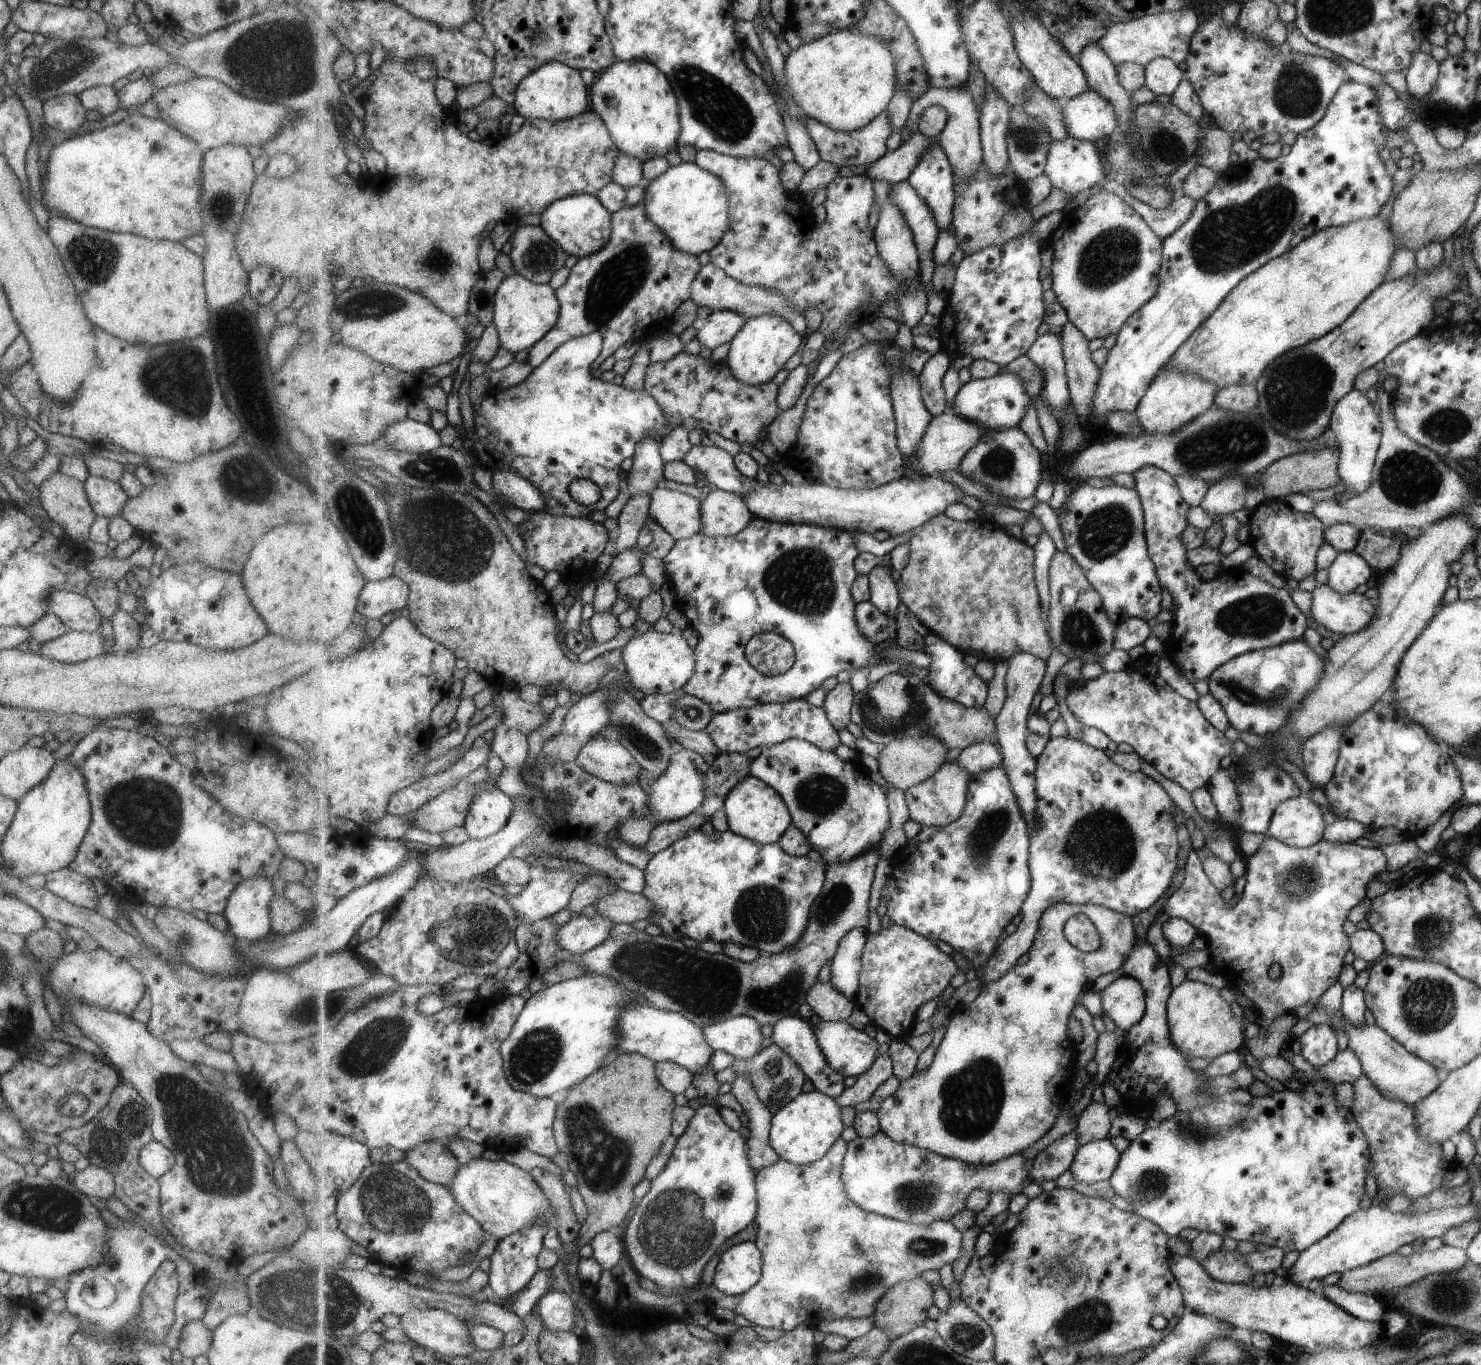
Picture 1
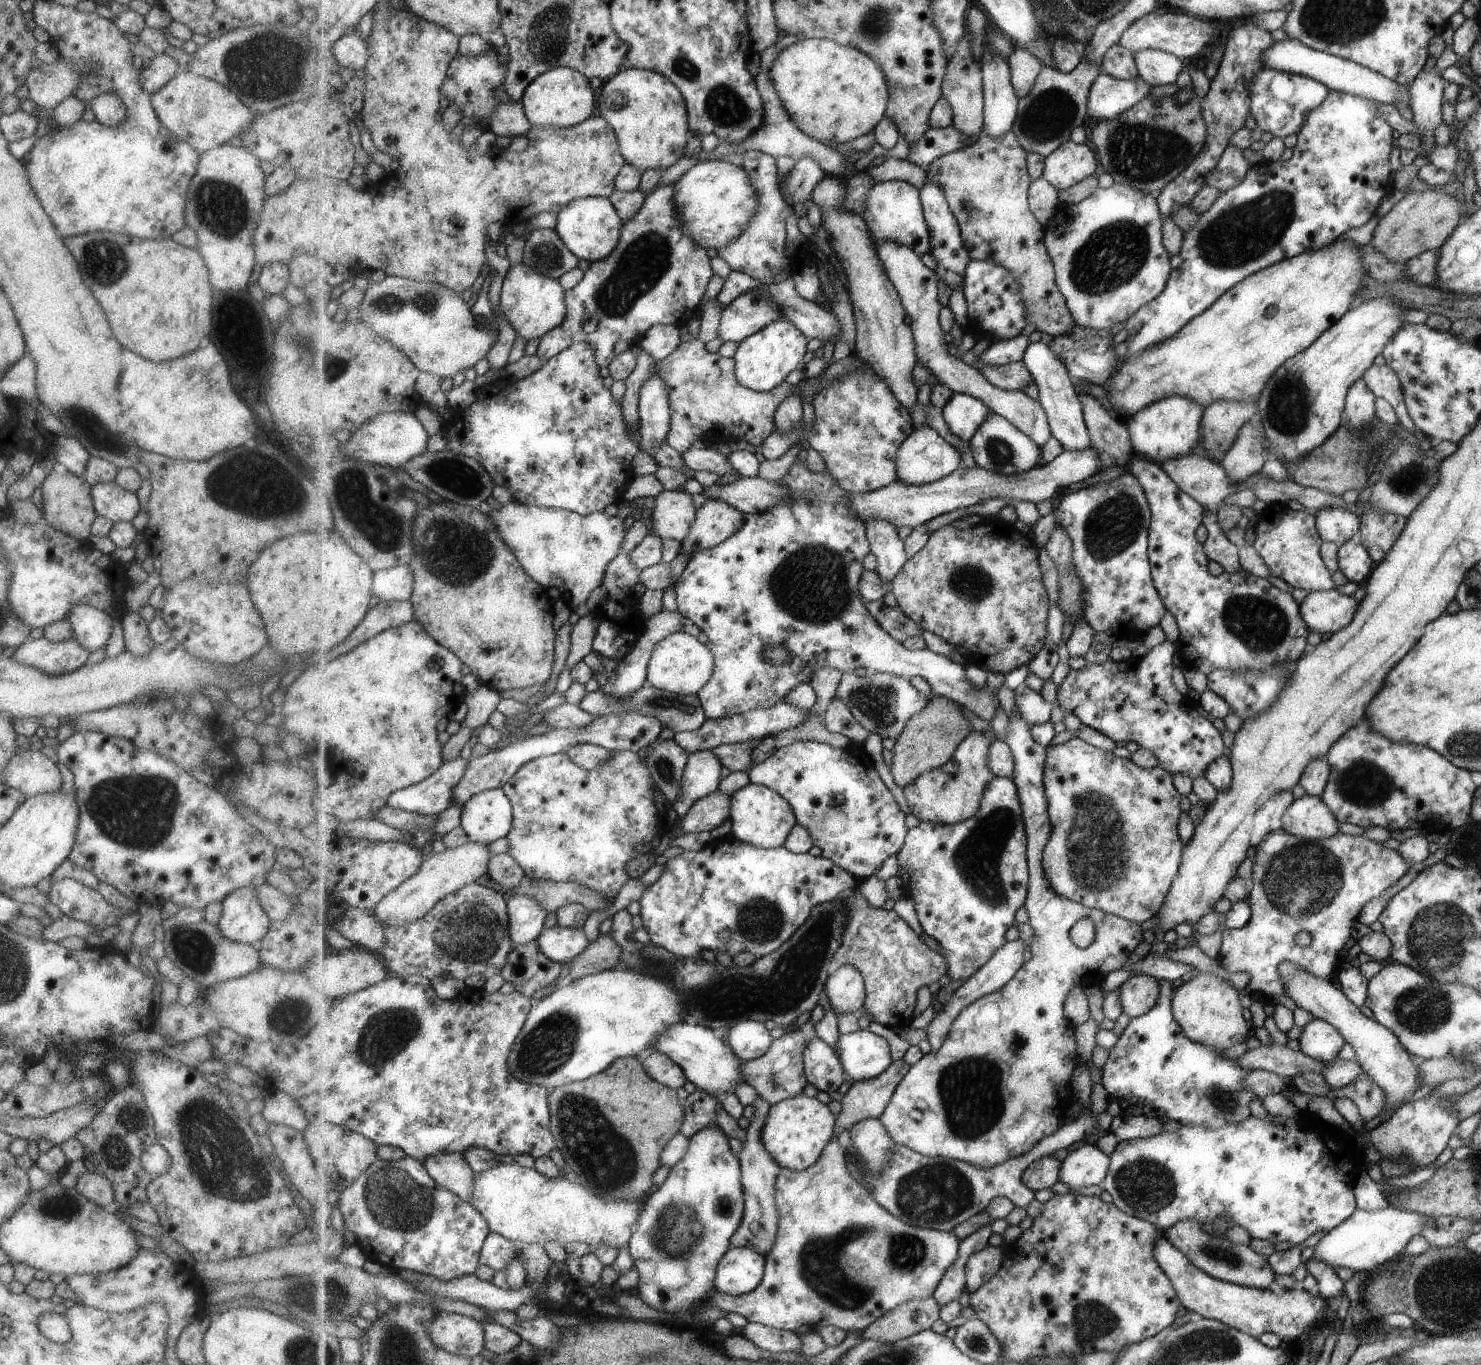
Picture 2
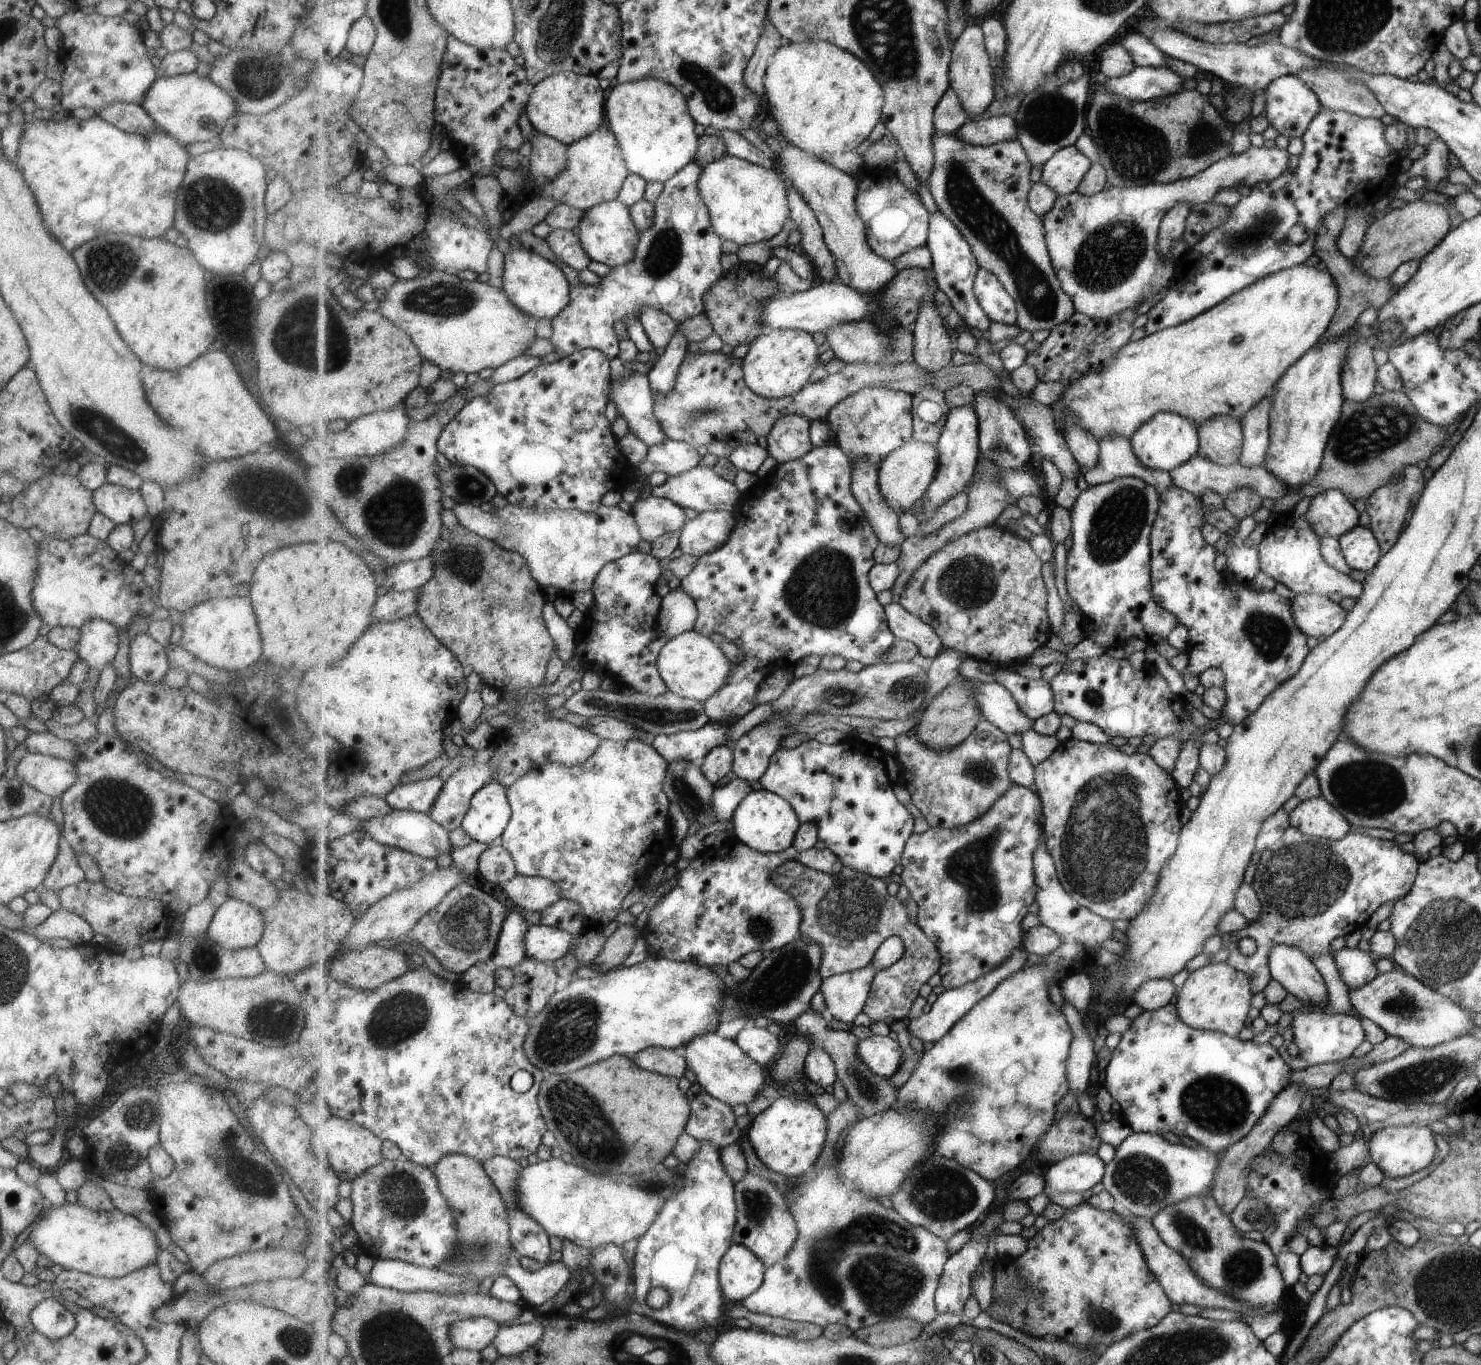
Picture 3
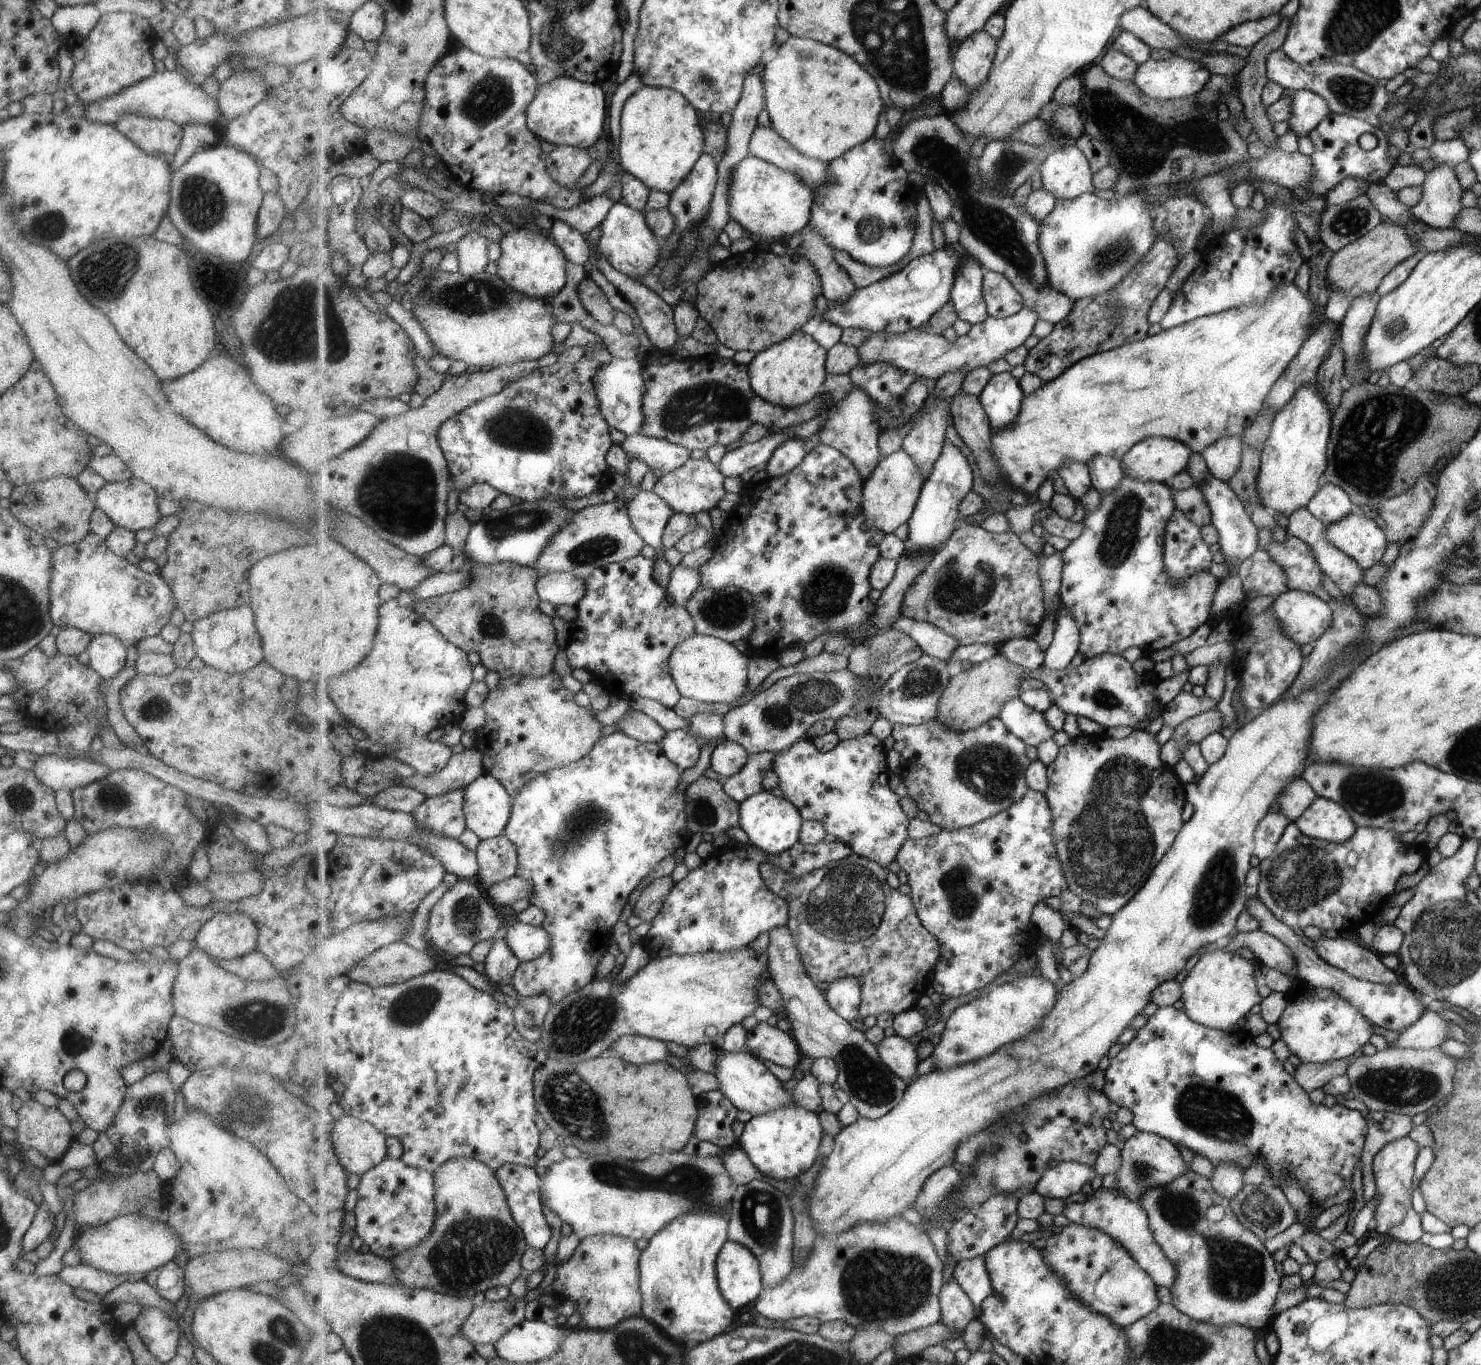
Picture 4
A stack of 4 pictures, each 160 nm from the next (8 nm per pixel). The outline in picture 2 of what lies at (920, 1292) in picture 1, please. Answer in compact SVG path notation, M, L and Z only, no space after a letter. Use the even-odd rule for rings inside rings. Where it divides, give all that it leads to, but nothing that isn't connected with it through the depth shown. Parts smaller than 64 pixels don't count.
M933 1296L931 1299L925 1300L910 1300L906 1303L900 1304L899 1307L894 1308L883 1315L879 1320L870 1324L864 1331L862 1331L863 1339L875 1339L880 1343L894 1343L901 1339L913 1336L918 1332L930 1329L941 1314L941 1305Z

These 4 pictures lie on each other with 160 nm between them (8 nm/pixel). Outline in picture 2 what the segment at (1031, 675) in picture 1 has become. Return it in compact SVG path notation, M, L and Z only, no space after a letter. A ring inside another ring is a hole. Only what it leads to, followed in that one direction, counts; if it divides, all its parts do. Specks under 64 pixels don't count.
M1015 702L1013 708L1014 715L1010 717L1008 724L1008 735L1005 740L1011 747L1014 754L1015 774L1013 780L1015 780L1018 791L1020 792L1020 801L1024 808L1024 821L1028 830L1028 865L1030 870L1030 879L1028 882L1028 899L1026 900L1025 907L1029 912L1029 922L1035 928L1036 935L1032 940L1030 946L1032 958L1027 961L1013 980L1010 980L1004 987L992 992L991 994L981 997L976 1000L971 1006L968 1006L957 1017L957 1020L952 1024L951 1032L947 1035L947 1040L943 1043L943 1046L936 1051L931 1051L924 1055L924 1057L911 1067L911 1070L905 1075L905 1078L901 1081L901 1084L895 1090L893 1098L889 1101L885 1112L880 1116L880 1119L884 1122L885 1128L889 1131L889 1134L893 1137L896 1144L905 1145L917 1152L923 1153L928 1157L949 1157L952 1159L959 1159L960 1161L972 1164L974 1167L980 1169L990 1169L1000 1164L1007 1163L1008 1160L1015 1159L1018 1156L1024 1155L1033 1150L1040 1140L1045 1137L1055 1134L1061 1127L1061 1120L1068 1116L1069 1110L1073 1106L1073 1102L1077 1100L1077 1091L1071 1082L1071 1077L1075 1069L1078 1067L1079 1052L1077 1052L1077 1038L1075 1038L1074 1024L1067 1018L1065 1014L1065 1001L1069 992L1074 986L1084 985L1088 986L1097 980L1099 977L1104 978L1109 972L1121 968L1121 965L1127 960L1127 956L1133 952L1133 948L1139 944L1142 940L1141 928L1134 922L1122 919L1117 915L1105 912L1101 909L1094 909L1073 899L1067 898L1065 895L1055 892L1051 881L1045 872L1043 866L1044 850L1051 838L1053 832L1053 825L1050 819L1048 796L1046 793L1046 784L1044 774L1046 771L1046 748L1040 745L1032 735L1032 726L1023 718L1018 710L1018 702ZM1083 919L1091 919L1096 924L1096 939L1085 948L1081 948L1076 945L1076 942L1071 938L1070 930L1075 926L1077 921Z

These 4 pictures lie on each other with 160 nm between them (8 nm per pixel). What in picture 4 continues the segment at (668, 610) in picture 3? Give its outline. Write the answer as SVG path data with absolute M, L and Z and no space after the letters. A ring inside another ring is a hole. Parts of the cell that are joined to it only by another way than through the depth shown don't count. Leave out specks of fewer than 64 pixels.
M680 562L671 572L667 585L669 600L686 607L687 601L702 584L702 572L697 567L686 567Z

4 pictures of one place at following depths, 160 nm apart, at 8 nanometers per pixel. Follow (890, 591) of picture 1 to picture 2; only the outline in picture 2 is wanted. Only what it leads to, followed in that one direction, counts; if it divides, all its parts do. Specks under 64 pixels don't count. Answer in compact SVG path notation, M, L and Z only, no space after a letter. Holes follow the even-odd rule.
M885 519L866 520L872 552L878 558L878 570L884 583L892 586L893 579L910 559L906 553L906 539L899 536L899 527Z

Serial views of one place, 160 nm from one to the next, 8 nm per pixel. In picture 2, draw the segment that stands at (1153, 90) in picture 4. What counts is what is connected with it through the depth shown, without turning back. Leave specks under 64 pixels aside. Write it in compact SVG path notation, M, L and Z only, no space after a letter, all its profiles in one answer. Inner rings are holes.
M1107 73L1092 86L1088 102L1088 118L1092 124L1119 116L1126 108L1139 103L1153 88L1141 77L1120 79Z

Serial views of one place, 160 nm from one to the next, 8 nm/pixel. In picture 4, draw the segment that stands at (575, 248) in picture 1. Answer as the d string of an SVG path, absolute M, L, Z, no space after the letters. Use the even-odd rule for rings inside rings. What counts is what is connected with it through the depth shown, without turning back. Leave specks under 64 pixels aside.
M621 201L611 208L607 218L600 224L601 237L598 246L609 262L622 273L634 279L649 273L657 273L660 264L661 240L649 228L645 212L637 210Z

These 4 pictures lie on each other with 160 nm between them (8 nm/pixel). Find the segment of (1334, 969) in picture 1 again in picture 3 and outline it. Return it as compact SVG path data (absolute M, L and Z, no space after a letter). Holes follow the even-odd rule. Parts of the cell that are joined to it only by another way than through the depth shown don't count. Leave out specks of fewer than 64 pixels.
M1289 826L1280 836L1280 838L1272 844L1271 847L1267 847L1264 851L1261 852L1261 854L1259 854L1255 865L1256 869L1254 872L1254 879L1250 885L1251 888L1253 888L1255 891L1255 894L1257 895L1261 905L1259 918L1252 923L1248 923L1247 926L1243 929L1232 932L1229 944L1222 946L1222 948L1229 950L1229 955L1225 962L1228 965L1231 965L1233 968L1236 968L1239 972L1245 973L1247 976L1252 977L1252 989L1254 993L1263 990L1263 987L1266 985L1266 983L1272 979L1268 967L1268 952L1269 949L1272 949L1272 946L1275 946L1279 943L1293 945L1297 948L1300 948L1307 956L1309 956L1309 958L1312 955L1323 953L1329 954L1327 953L1327 950L1329 950L1329 942L1331 942L1333 938L1342 938L1346 934L1350 934L1355 930L1360 930L1361 926L1365 926L1365 922L1369 920L1369 916L1371 916L1371 914L1377 910L1377 906L1381 906L1381 904L1383 904L1383 902L1386 900L1393 900L1395 902L1397 899L1400 899L1402 896L1408 894L1410 889L1414 886L1413 878L1415 878L1417 860L1413 858L1412 854L1404 853L1401 851L1395 841L1377 839L1355 830L1351 830L1349 834L1344 836L1343 839L1330 841L1324 839L1323 837L1317 838L1311 835L1305 835L1298 828ZM1241 938L1251 938L1251 940L1254 940L1256 947L1252 954L1245 955L1236 950L1236 942L1238 942Z

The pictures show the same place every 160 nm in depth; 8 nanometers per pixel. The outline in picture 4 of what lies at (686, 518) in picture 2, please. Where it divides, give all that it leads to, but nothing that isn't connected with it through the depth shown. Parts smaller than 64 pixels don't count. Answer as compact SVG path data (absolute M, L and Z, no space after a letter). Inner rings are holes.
M653 489L637 493L628 503L628 511L636 531L652 546L656 558L665 551L663 539L669 521L675 512L673 507Z

